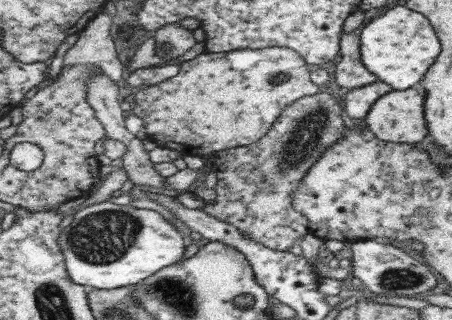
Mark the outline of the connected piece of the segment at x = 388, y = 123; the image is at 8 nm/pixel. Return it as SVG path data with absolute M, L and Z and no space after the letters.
M408 88L407 90L393 90L382 96L366 114L365 123L376 139L397 144L416 145L429 134L424 116L424 90Z

